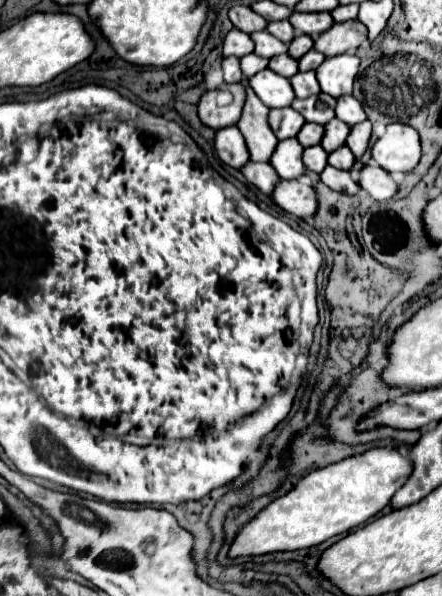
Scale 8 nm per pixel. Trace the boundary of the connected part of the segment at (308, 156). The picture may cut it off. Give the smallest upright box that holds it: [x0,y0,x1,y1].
[303,146,327,172]

